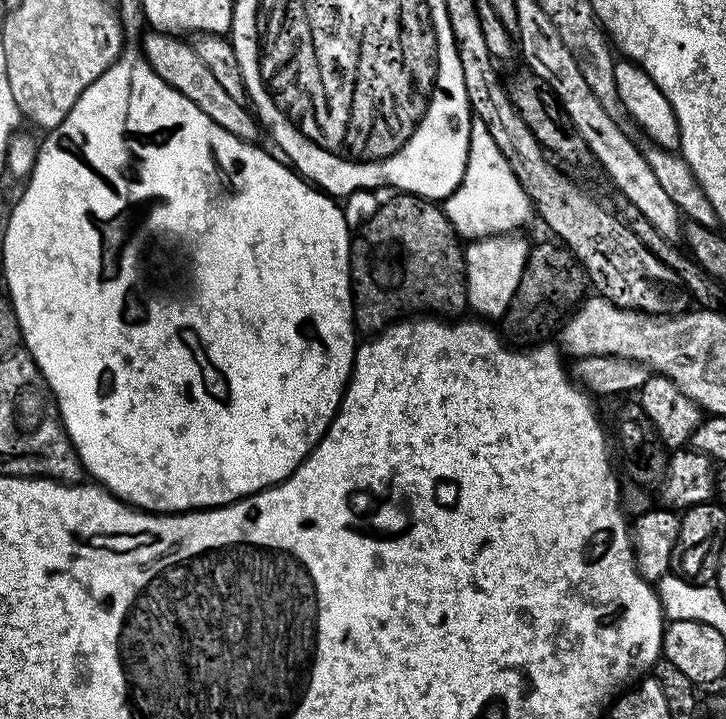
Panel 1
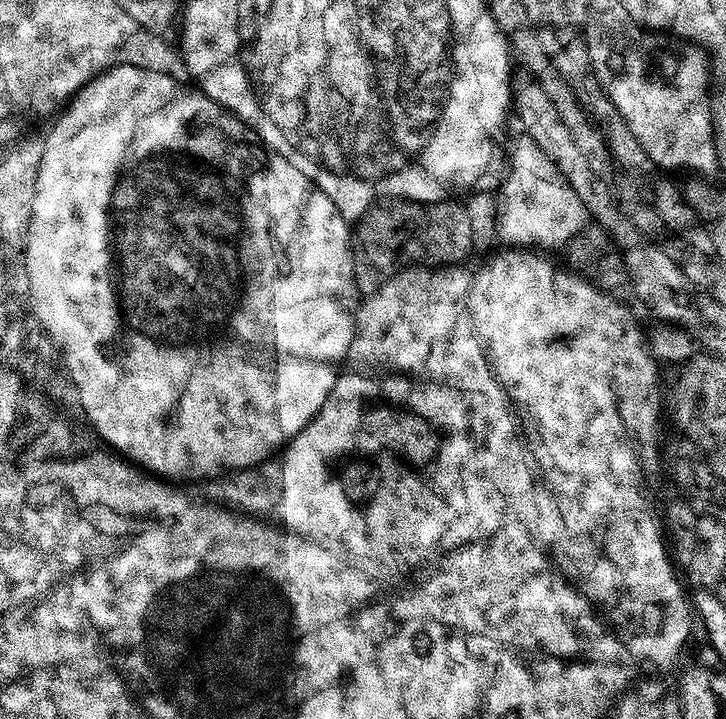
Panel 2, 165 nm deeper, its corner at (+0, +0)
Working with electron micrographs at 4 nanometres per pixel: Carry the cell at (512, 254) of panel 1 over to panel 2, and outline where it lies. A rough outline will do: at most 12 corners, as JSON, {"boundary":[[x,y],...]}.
{"boundary":[[523,134],[465,203],[477,247],[561,249],[580,196]]}

